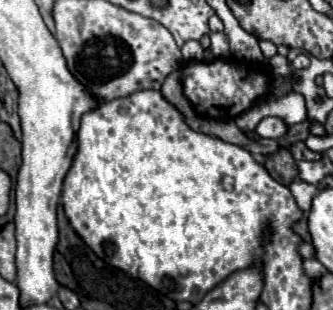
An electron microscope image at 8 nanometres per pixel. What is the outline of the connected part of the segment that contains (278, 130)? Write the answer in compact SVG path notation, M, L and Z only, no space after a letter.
M270 116L270 118L264 118L258 126L256 126L256 132L258 136L262 138L272 138L272 140L278 140L282 138L286 132L288 132L288 124L278 118L278 116Z

